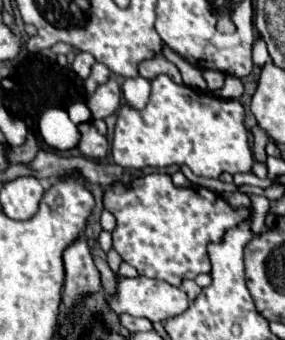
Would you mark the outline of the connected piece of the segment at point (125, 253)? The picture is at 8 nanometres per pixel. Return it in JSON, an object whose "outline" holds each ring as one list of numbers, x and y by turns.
{"outline":[[150,173,146,177,138,177,130,181,130,189,126,189,122,183,116,183,106,189,104,205,108,211,116,217,116,229,112,231,114,237,114,249,116,253,136,267,138,275,150,277,150,279,162,279,172,285,180,285,184,279,194,279,200,273,210,273,210,257,206,247,210,243,222,243,222,237,228,229,238,227,242,221,250,219,250,209,234,209,228,201,222,199,222,195,204,189,204,187,186,187,180,189,172,183,170,175,166,173]]}

